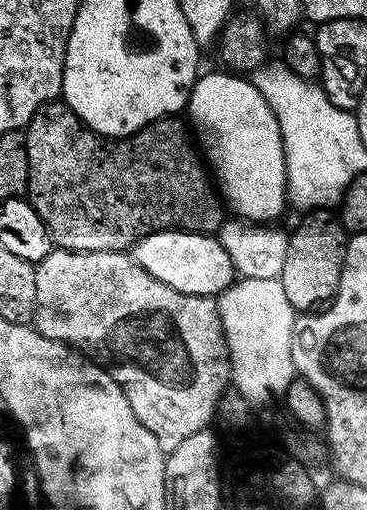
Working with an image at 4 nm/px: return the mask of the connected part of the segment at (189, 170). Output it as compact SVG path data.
M62 100L47 102L37 108L25 127L28 156L25 197L37 216L41 216L52 243L58 249L127 252L156 230L189 230L193 234L210 235L218 231L225 220L224 203L213 189L208 167L188 127L183 127L179 120L175 116L158 118L156 122L141 127L136 134L106 138L96 130L90 130Z

